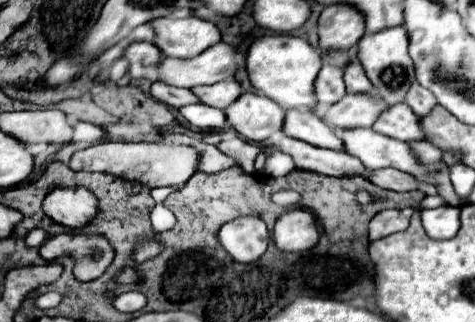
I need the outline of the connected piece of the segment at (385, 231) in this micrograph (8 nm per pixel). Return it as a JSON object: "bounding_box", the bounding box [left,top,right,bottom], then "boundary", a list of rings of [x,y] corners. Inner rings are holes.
{"bounding_box":[370,209,414,241],"boundary":[[[392,209],[392,211],[380,211],[372,221],[370,221],[370,241],[382,239],[386,235],[392,235],[396,231],[404,231],[410,223],[410,215],[414,209]]]}

